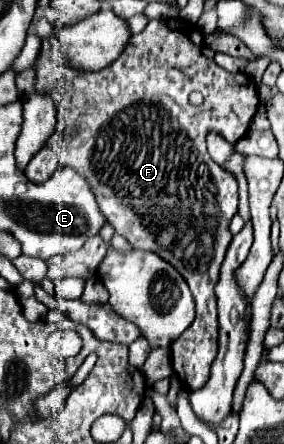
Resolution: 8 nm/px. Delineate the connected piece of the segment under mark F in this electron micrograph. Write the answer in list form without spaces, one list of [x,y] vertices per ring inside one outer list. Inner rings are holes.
[[[154,19],[146,25],[146,29],[138,35],[132,35],[130,37],[130,43],[126,45],[126,51],[122,51],[122,55],[110,63],[108,67],[100,69],[100,71],[78,71],[74,67],[70,67],[64,59],[62,59],[62,51],[60,51],[60,43],[56,37],[46,37],[42,39],[42,51],[34,63],[36,67],[36,91],[46,91],[50,93],[52,99],[56,99],[56,107],[58,107],[58,123],[56,123],[56,131],[52,133],[50,141],[46,143],[46,149],[48,153],[38,153],[34,155],[26,169],[24,169],[24,175],[32,181],[32,183],[42,183],[46,181],[58,167],[72,167],[76,169],[92,187],[92,193],[96,197],[96,203],[102,211],[102,215],[106,217],[106,221],[116,229],[118,235],[126,237],[134,249],[144,249],[144,251],[154,251],[156,255],[160,255],[162,259],[170,261],[178,271],[180,275],[186,279],[192,295],[194,295],[194,301],[196,301],[196,319],[194,323],[172,343],[172,367],[178,375],[178,379],[188,387],[188,389],[200,389],[206,385],[208,377],[210,377],[210,365],[216,357],[216,295],[214,295],[214,287],[220,279],[220,265],[224,261],[224,255],[226,255],[226,249],[230,245],[230,239],[232,239],[232,233],[228,231],[228,225],[230,225],[230,219],[236,215],[238,211],[238,181],[234,177],[234,173],[222,169],[218,163],[214,163],[206,151],[206,135],[208,133],[218,133],[222,135],[229,143],[235,144],[239,141],[240,137],[246,134],[246,129],[250,127],[250,121],[256,113],[256,107],[258,107],[258,93],[256,93],[256,85],[252,83],[250,77],[246,77],[244,73],[230,73],[226,69],[222,69],[214,59],[208,59],[202,55],[202,49],[204,49],[204,35],[200,33],[200,29],[184,19]],[[190,93],[202,93],[204,101],[202,105],[194,107],[190,103]]]

